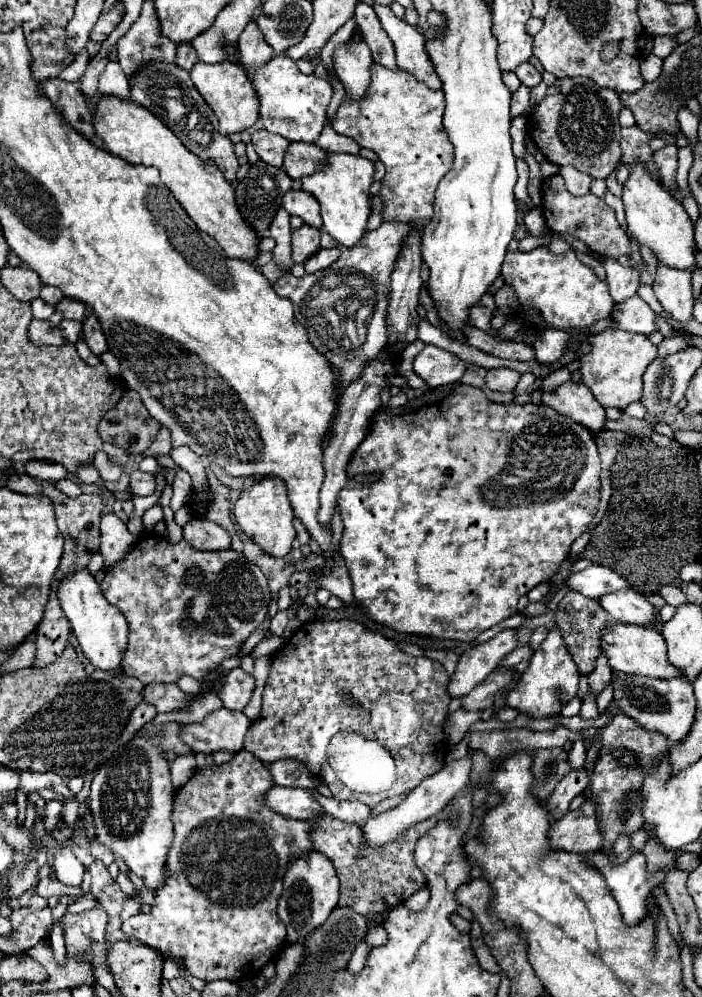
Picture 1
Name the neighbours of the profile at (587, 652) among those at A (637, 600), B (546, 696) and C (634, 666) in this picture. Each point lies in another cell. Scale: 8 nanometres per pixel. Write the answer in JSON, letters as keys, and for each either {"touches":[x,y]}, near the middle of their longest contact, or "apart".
{"A":{"touches":[604,610]},"B":{"touches":[567,648]},"C":{"touches":[601,637]}}

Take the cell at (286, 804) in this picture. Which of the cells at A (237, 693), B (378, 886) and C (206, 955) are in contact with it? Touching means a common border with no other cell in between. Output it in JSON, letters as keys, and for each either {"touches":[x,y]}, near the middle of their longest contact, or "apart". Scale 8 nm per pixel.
{"A":"apart","B":{"touches":[315,815]},"C":{"touches":[276,812]}}

